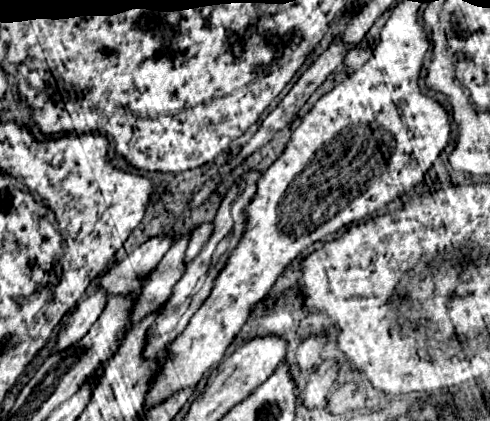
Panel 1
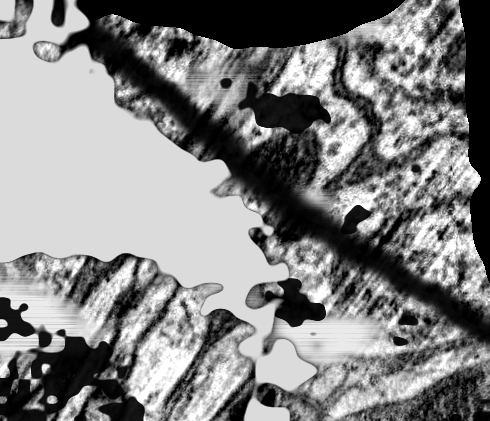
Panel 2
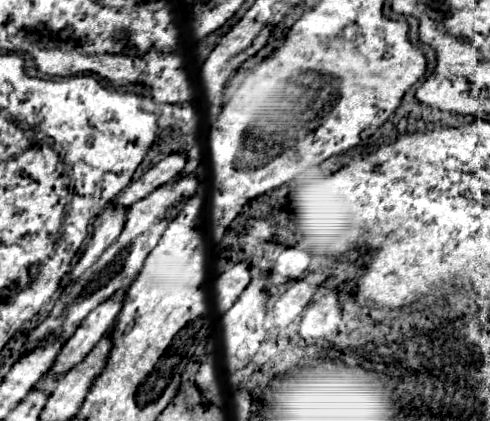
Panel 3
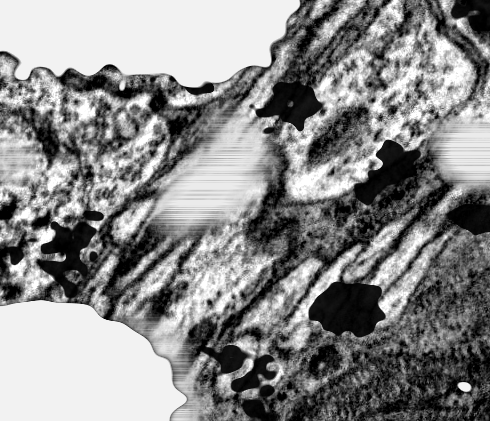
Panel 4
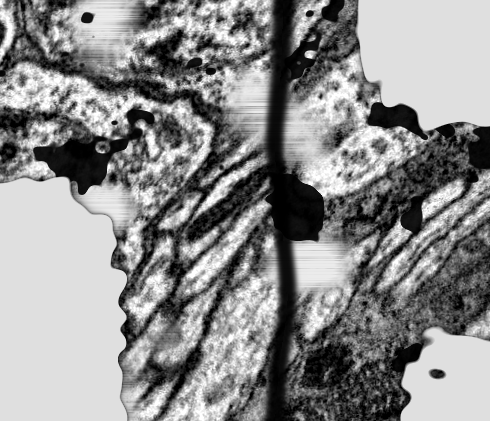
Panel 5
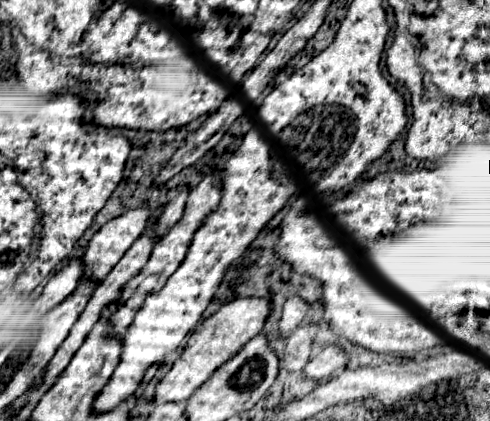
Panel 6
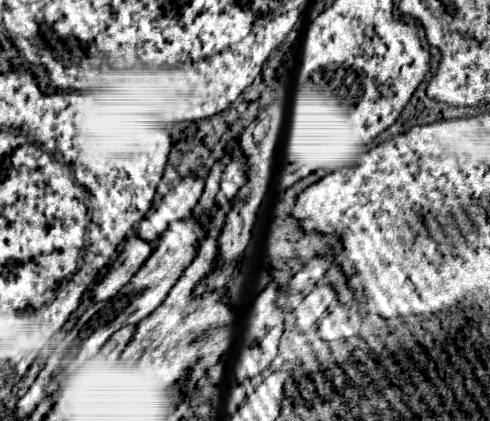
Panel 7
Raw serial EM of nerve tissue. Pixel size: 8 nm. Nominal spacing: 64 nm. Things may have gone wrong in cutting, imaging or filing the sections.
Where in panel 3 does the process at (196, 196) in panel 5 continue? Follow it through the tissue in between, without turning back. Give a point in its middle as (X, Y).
(108, 226)

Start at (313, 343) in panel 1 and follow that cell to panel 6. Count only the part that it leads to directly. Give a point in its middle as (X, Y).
(295, 309)

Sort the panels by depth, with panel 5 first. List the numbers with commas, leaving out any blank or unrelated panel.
5, 4, 3, 7, 1, 6, 2

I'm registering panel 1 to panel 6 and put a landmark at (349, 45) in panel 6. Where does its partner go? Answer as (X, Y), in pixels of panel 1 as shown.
(384, 65)

